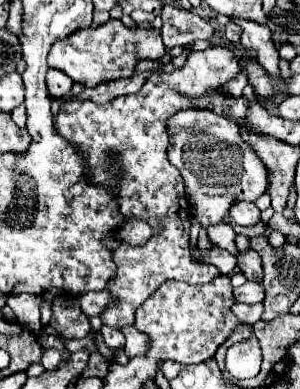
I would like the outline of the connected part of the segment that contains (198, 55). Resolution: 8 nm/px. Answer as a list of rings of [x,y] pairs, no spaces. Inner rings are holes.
[[[211,46],[203,52],[191,52],[187,56],[183,68],[177,68],[171,74],[151,72],[149,80],[145,82],[145,86],[141,88],[139,94],[117,96],[107,104],[95,104],[95,102],[89,102],[89,100],[87,102],[71,100],[71,102],[67,102],[67,108],[61,108],[61,112],[54,116],[54,126],[57,132],[63,138],[67,138],[69,142],[79,142],[81,154],[89,164],[89,180],[95,182],[95,184],[117,186],[117,202],[121,206],[121,212],[123,212],[125,220],[129,222],[133,218],[143,218],[153,228],[153,238],[145,246],[121,244],[113,252],[113,260],[117,264],[117,274],[109,282],[107,290],[111,290],[113,296],[117,296],[117,304],[111,304],[101,314],[101,320],[107,326],[111,326],[111,328],[131,326],[133,324],[133,312],[137,310],[137,306],[141,306],[165,280],[177,280],[189,284],[207,284],[221,274],[212,264],[202,263],[202,265],[199,265],[191,260],[191,252],[189,252],[189,212],[187,212],[187,206],[185,206],[187,196],[185,196],[185,186],[183,186],[179,170],[167,160],[169,136],[167,136],[165,120],[169,116],[173,116],[175,112],[193,106],[193,100],[189,100],[189,94],[201,96],[201,92],[217,90],[223,84],[227,84],[231,78],[235,78],[239,72],[241,72],[239,60],[229,48]],[[113,152],[119,154],[119,160],[115,162],[115,166],[113,166],[113,158],[111,158]],[[117,174],[121,174],[123,180],[115,180]]]

